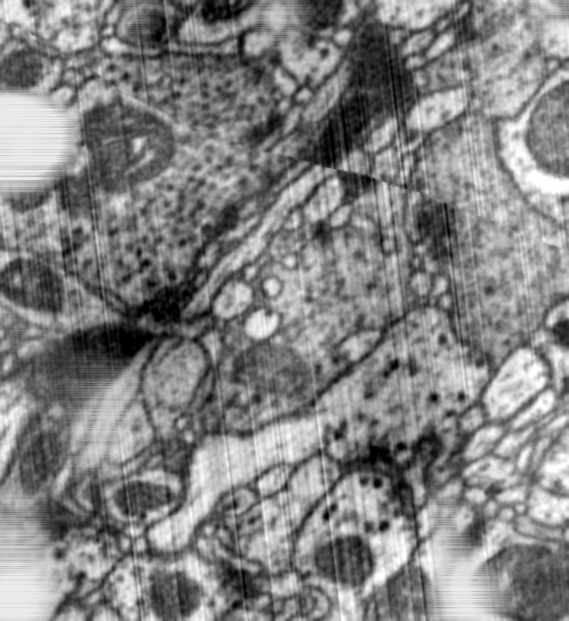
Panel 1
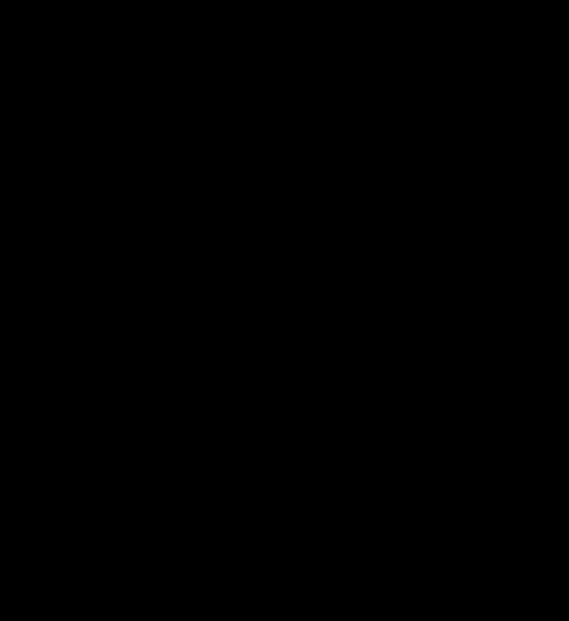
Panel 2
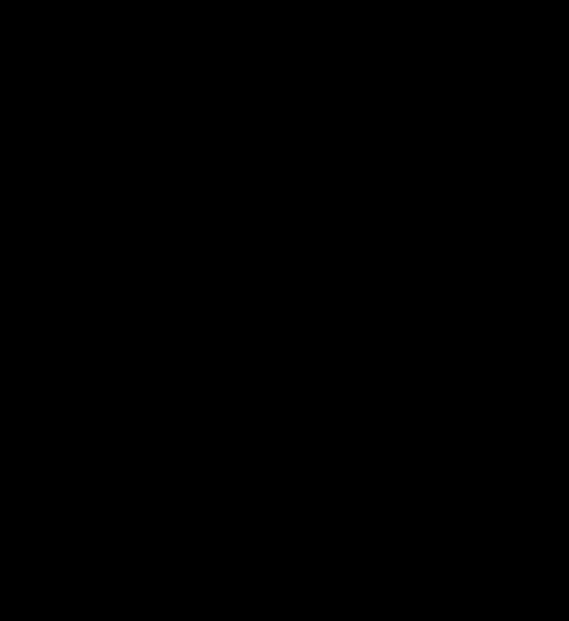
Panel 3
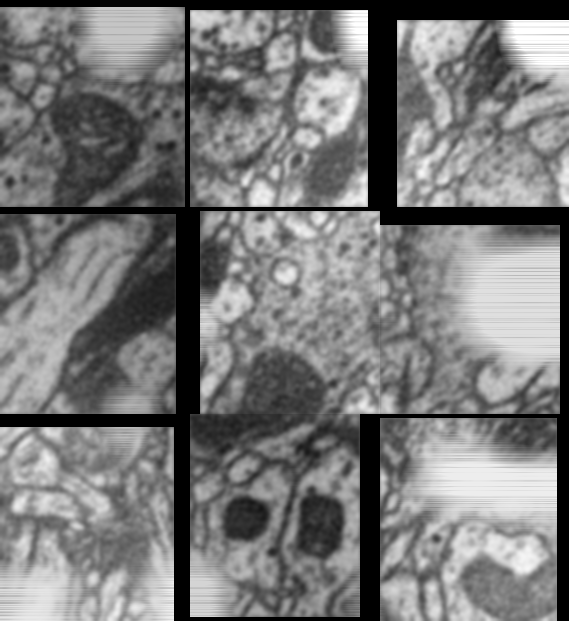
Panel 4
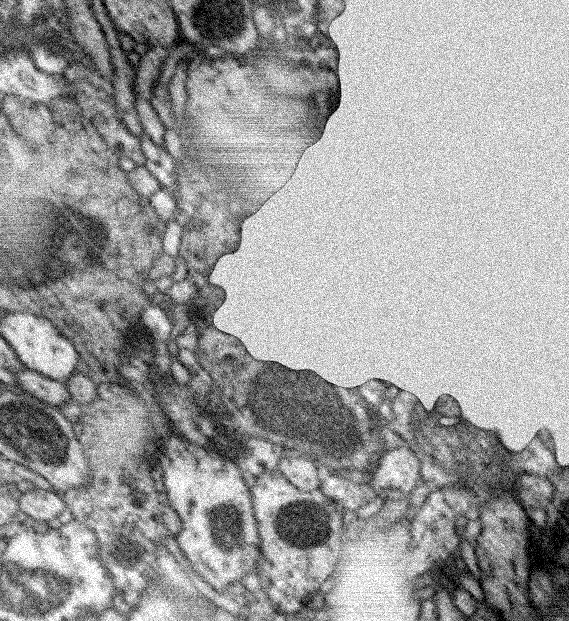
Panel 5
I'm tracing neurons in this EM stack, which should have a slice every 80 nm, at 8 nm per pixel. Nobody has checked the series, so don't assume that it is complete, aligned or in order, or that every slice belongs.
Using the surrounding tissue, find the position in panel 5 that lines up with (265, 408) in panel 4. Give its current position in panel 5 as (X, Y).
(313, 404)

